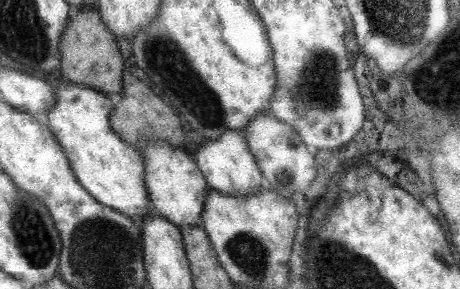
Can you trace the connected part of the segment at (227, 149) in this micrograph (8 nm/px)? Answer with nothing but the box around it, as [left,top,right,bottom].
[192,129,260,198]

